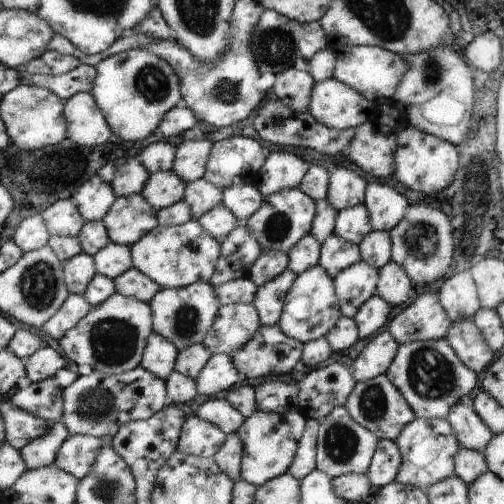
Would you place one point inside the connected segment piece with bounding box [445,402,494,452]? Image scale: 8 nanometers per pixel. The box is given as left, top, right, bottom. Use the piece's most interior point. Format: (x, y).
(473, 433)

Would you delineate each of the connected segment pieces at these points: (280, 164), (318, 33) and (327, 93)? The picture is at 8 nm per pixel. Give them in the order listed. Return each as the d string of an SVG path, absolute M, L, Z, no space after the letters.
M273 152L270 164L262 168L262 184L256 188L261 189L264 198L268 198L286 188L299 187L307 170L308 164L293 153Z
M266 8L260 14L260 20L258 20L256 28L252 30L252 38L250 38L250 45L253 49L253 56L257 60L259 72L262 74L272 72L275 75L284 72L287 68L294 67L297 58L309 62L314 54L326 48L327 43L328 40L324 36L319 22L302 24Z
M333 76L326 82L318 82L314 85L310 95L310 104L308 104L308 112L325 127L348 130L364 123L368 118L368 112L374 106L375 102L370 102L357 90L350 88L347 84L342 84L342 81L336 80L336 77Z

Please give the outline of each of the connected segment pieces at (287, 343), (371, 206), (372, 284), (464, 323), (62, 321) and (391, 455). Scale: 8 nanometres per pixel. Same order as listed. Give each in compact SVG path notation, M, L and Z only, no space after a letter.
M275 324L260 326L253 339L231 356L238 372L254 380L270 374L289 374L300 360L300 354L301 341L286 336Z
M380 179L370 180L365 204L369 221L374 231L390 232L402 219L408 200L392 186L386 186Z
M362 260L333 278L340 297L341 316L353 319L361 307L376 294L379 279L379 269Z
M471 318L453 320L447 341L466 368L480 374L492 362L494 353L490 350L482 331Z
M71 294L64 307L58 311L43 330L56 340L62 340L74 327L82 322L93 311L93 306L86 295Z
M384 439L378 443L377 452L367 472L374 491L396 481L401 462L402 458L395 441Z

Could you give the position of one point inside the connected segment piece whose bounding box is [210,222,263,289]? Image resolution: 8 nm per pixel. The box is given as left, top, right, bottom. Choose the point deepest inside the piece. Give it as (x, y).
(241, 249)

